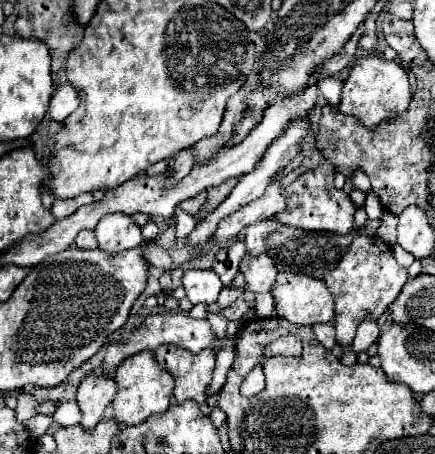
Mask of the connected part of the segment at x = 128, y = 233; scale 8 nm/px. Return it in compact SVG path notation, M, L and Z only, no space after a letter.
M109 213L109 217L101 217L95 227L95 237L99 249L105 253L119 253L143 243L141 227L133 223L131 217L125 217L125 213Z

